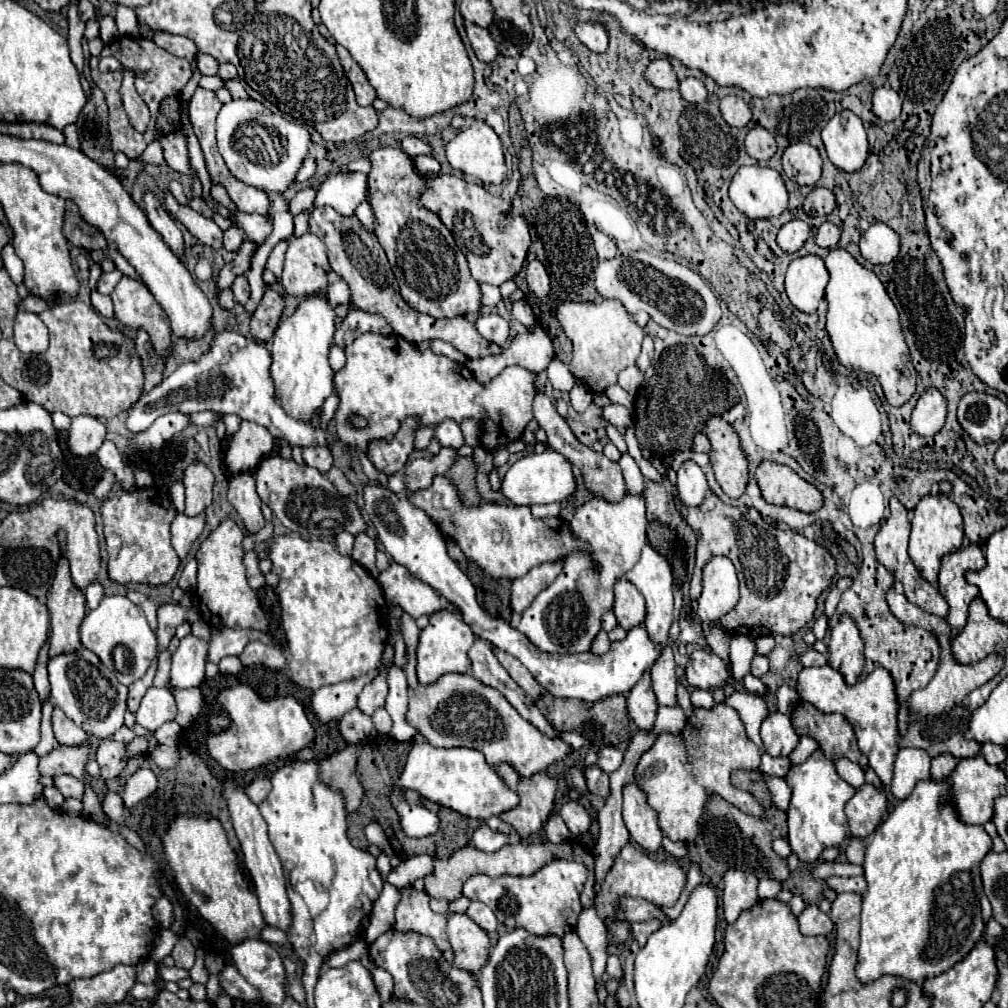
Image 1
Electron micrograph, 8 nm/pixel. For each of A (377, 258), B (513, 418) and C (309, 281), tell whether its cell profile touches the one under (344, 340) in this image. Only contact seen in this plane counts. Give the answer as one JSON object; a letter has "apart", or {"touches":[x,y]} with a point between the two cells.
{"A":{"touches":[374,313]},"B":{"touches":[366,333]},"C":"apart"}

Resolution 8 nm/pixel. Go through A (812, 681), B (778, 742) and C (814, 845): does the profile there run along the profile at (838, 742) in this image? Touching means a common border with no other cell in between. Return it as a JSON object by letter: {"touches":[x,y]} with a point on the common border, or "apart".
{"A":{"touches":[847,719]},"B":{"touches":[794,726]},"C":{"touches":[825,755]}}

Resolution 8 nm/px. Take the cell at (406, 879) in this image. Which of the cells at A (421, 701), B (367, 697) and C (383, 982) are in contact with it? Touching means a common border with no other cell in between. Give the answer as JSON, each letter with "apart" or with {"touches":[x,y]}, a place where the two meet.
{"A":"apart","B":"apart","C":"apart"}

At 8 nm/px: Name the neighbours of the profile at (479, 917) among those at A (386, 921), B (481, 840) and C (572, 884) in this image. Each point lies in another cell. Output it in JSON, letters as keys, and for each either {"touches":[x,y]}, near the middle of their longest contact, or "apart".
{"A":"apart","B":"apart","C":{"touches":[490,908]}}

